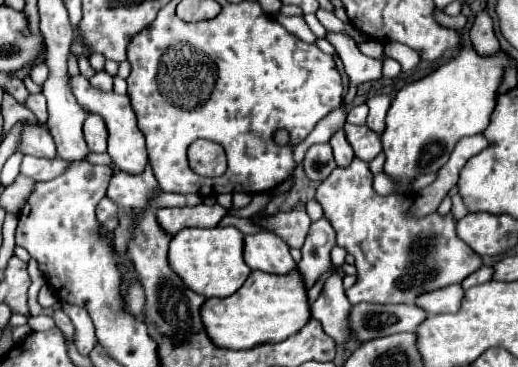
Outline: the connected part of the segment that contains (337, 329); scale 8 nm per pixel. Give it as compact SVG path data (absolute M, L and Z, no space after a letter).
M332 273L324 281L320 297L312 305L312 317L322 323L324 331L336 343L342 343L348 339L348 325L346 325L348 311L350 311L350 301L342 287L342 275Z

